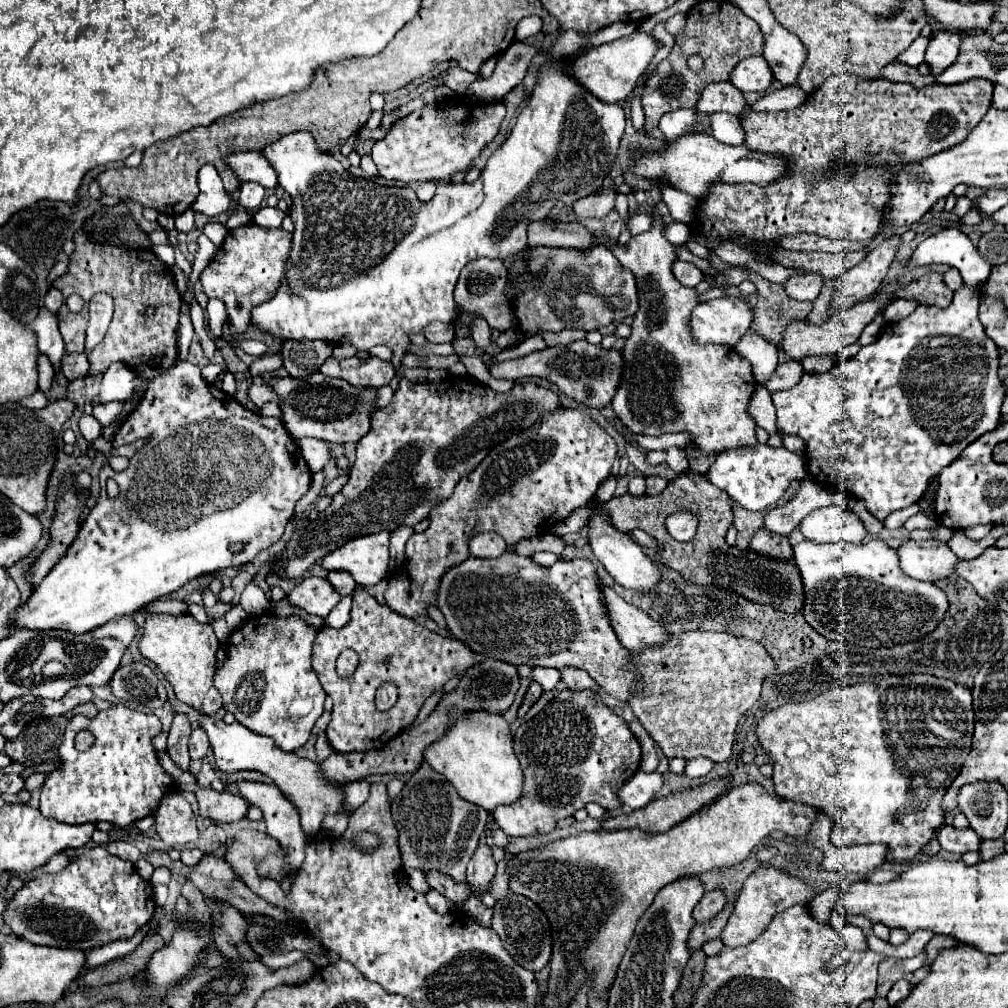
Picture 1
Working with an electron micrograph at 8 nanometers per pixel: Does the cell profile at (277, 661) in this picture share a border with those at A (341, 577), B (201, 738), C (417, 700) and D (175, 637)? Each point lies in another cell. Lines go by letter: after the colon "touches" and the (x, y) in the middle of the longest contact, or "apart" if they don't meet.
A: apart
B: apart
C: touches (314, 668)
D: touches (216, 688)

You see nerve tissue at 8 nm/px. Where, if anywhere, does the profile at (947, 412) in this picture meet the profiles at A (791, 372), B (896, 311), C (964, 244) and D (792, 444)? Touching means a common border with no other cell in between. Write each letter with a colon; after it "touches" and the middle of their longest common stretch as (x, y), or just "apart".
A: touches (791, 386)
B: touches (903, 318)
C: touches (971, 286)
D: touches (800, 438)

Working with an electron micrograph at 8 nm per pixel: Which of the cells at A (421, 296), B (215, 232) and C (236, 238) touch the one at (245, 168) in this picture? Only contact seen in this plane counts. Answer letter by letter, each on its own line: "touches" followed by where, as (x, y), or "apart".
A: touches (272, 166)
B: apart
C: apart

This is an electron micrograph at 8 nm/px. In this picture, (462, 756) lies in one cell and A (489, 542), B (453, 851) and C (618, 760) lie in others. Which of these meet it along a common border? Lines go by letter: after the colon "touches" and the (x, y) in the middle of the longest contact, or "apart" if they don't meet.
A: apart
B: touches (458, 792)
C: touches (522, 776)

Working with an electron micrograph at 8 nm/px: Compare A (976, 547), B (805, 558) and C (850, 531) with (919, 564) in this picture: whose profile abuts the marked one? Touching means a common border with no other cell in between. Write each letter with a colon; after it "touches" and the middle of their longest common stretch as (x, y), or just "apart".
A: touches (952, 550)
B: touches (909, 574)
C: apart

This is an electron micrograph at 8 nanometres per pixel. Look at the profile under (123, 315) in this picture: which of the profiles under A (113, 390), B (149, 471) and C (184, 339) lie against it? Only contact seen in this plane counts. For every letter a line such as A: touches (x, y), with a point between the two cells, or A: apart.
A: touches (122, 362)
B: touches (165, 370)
C: touches (176, 328)

